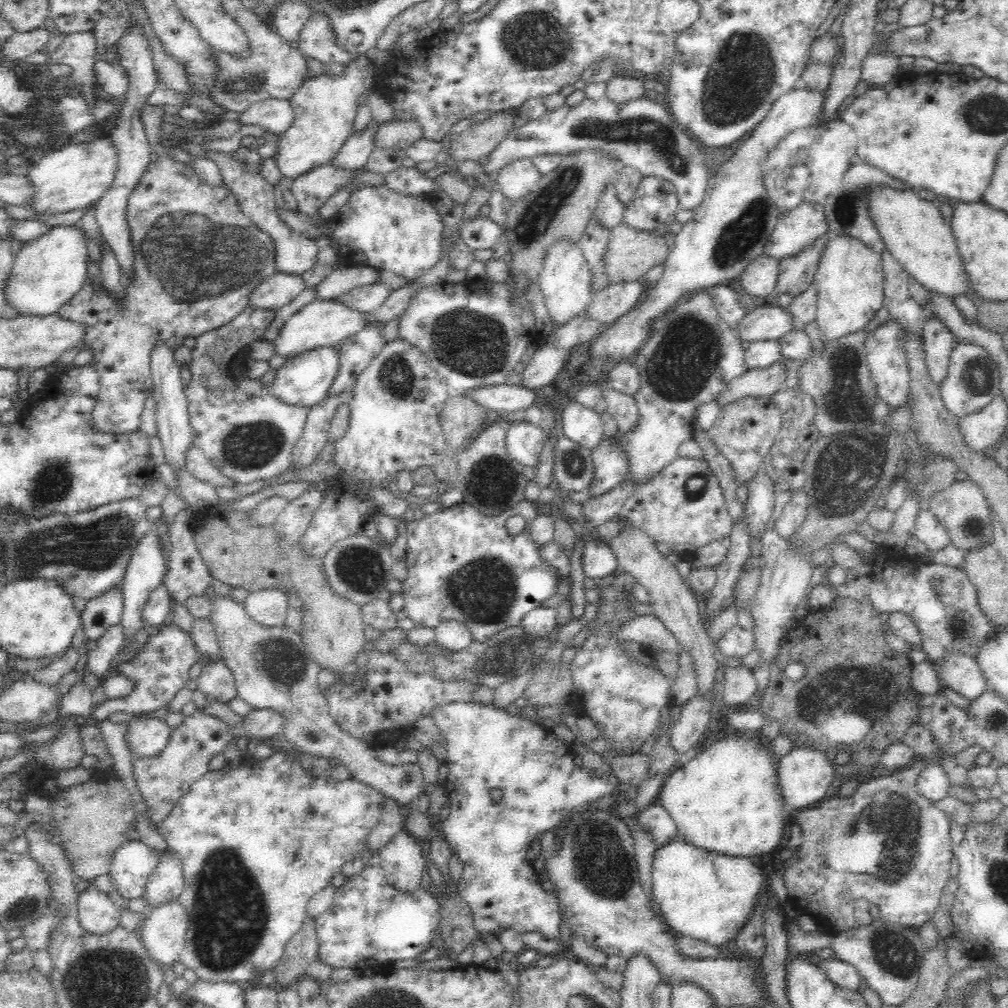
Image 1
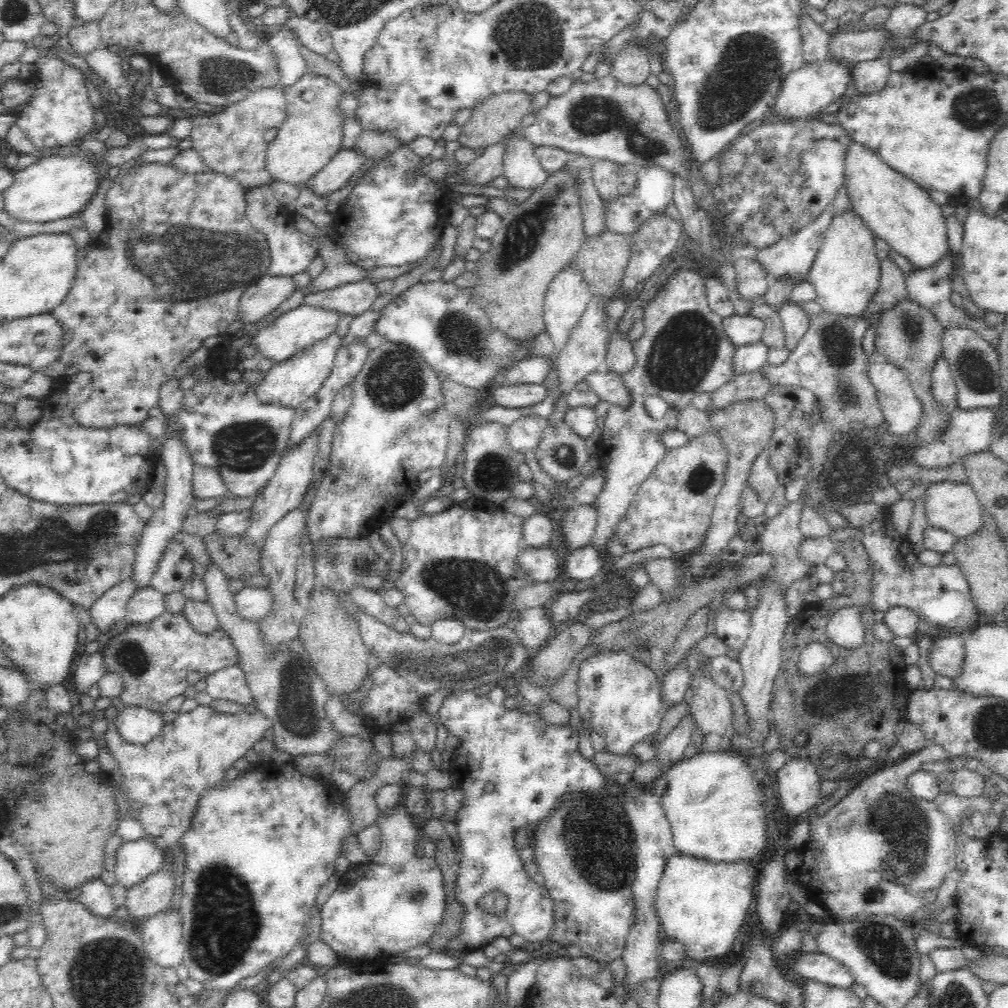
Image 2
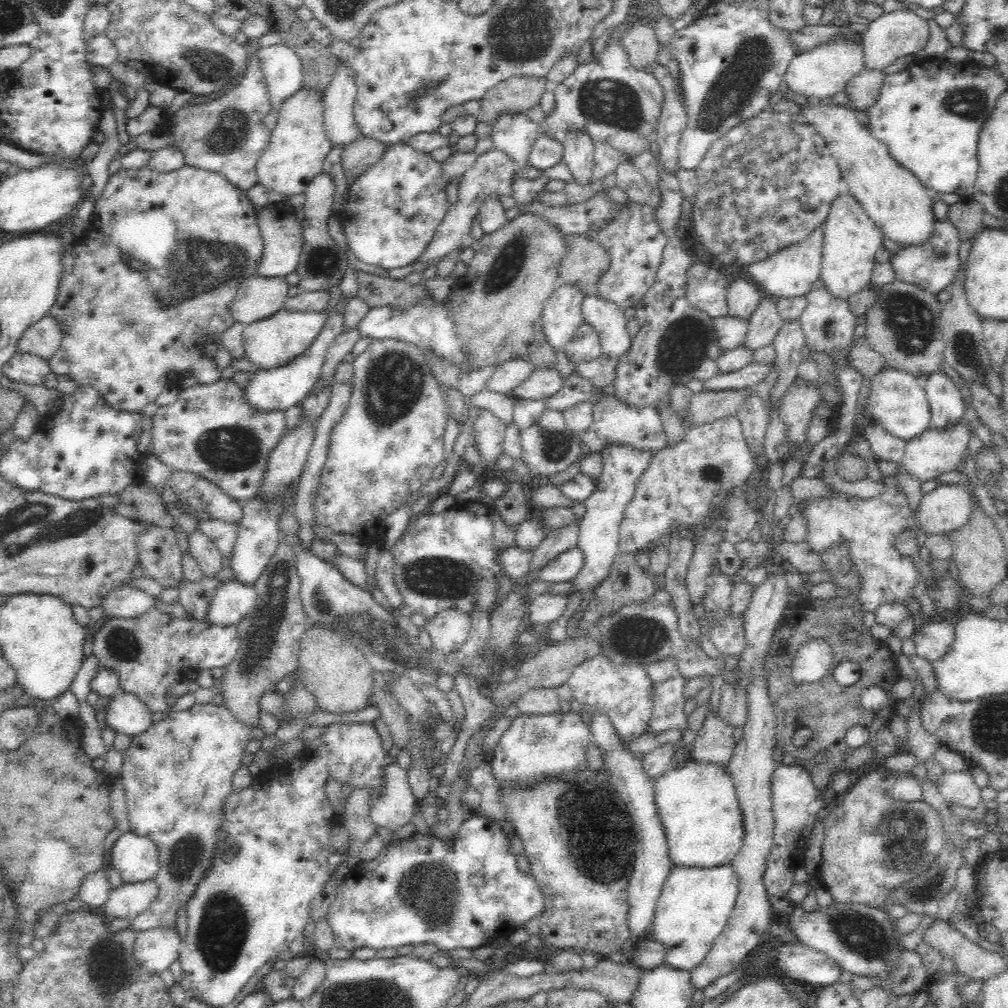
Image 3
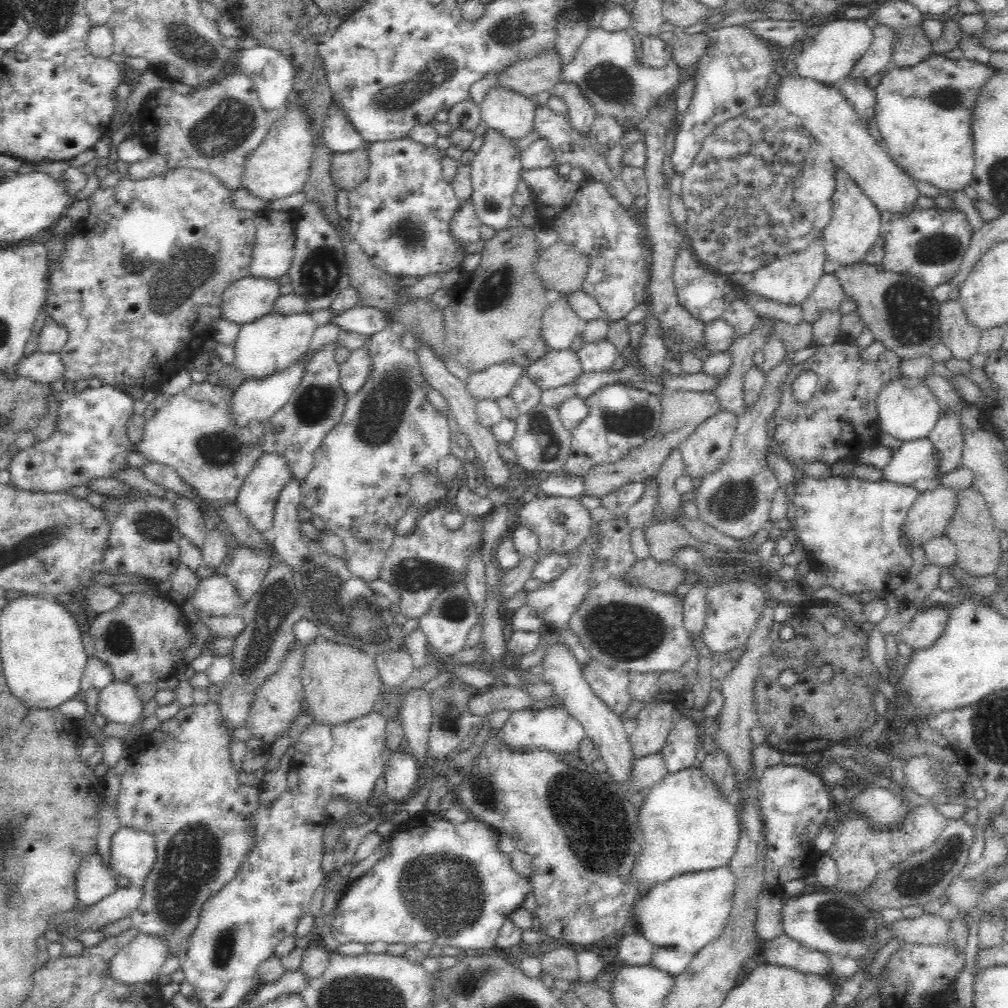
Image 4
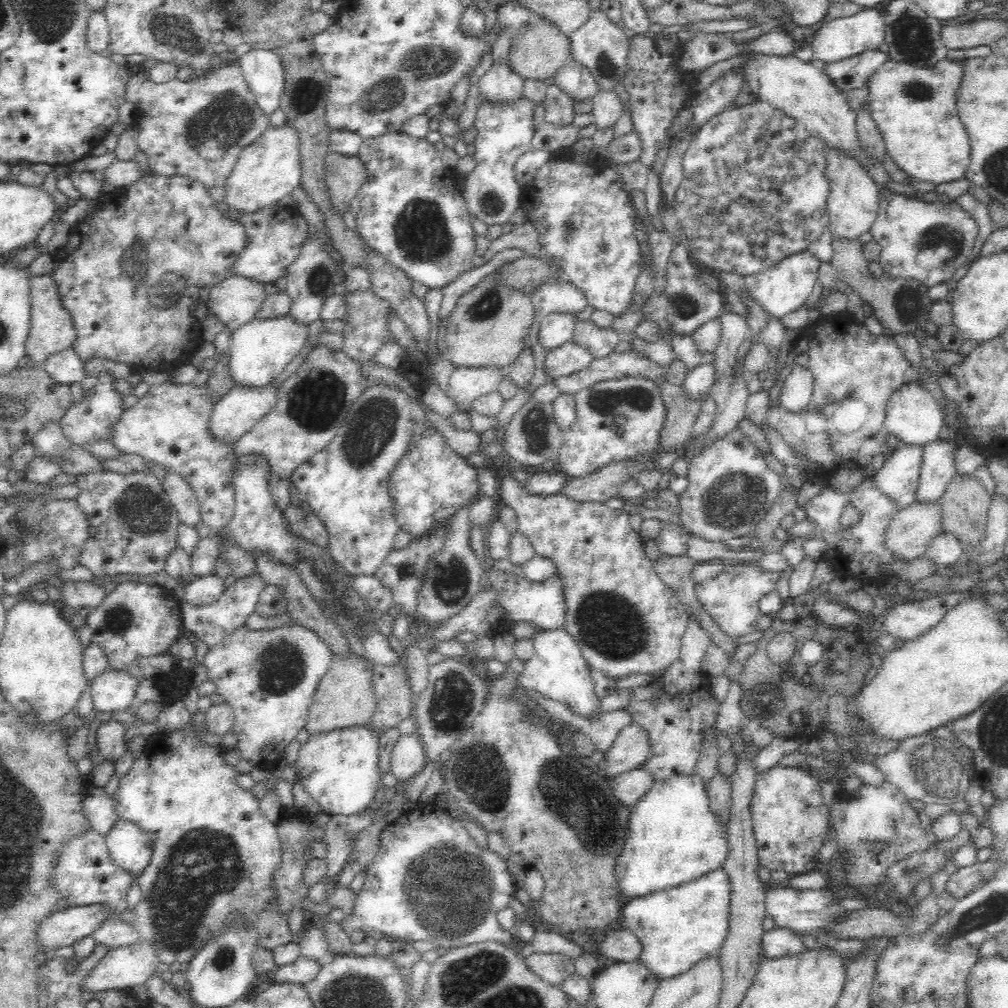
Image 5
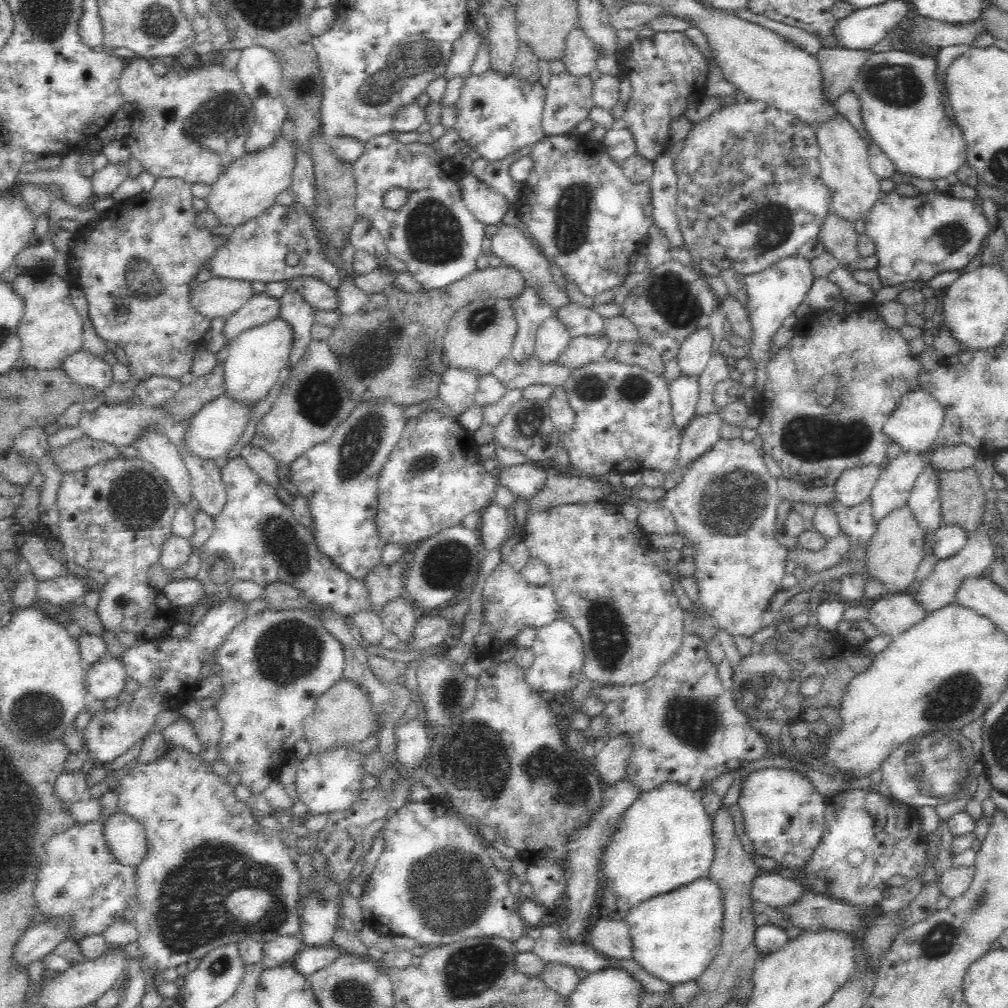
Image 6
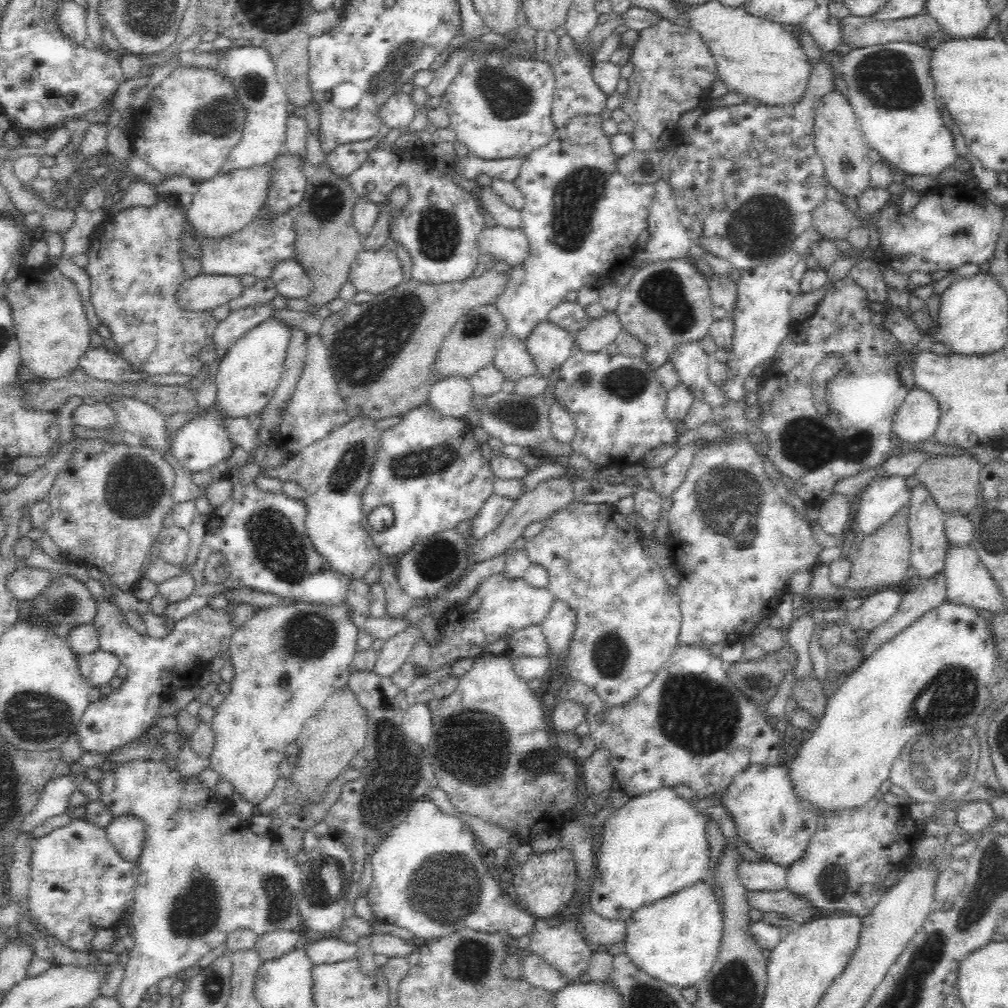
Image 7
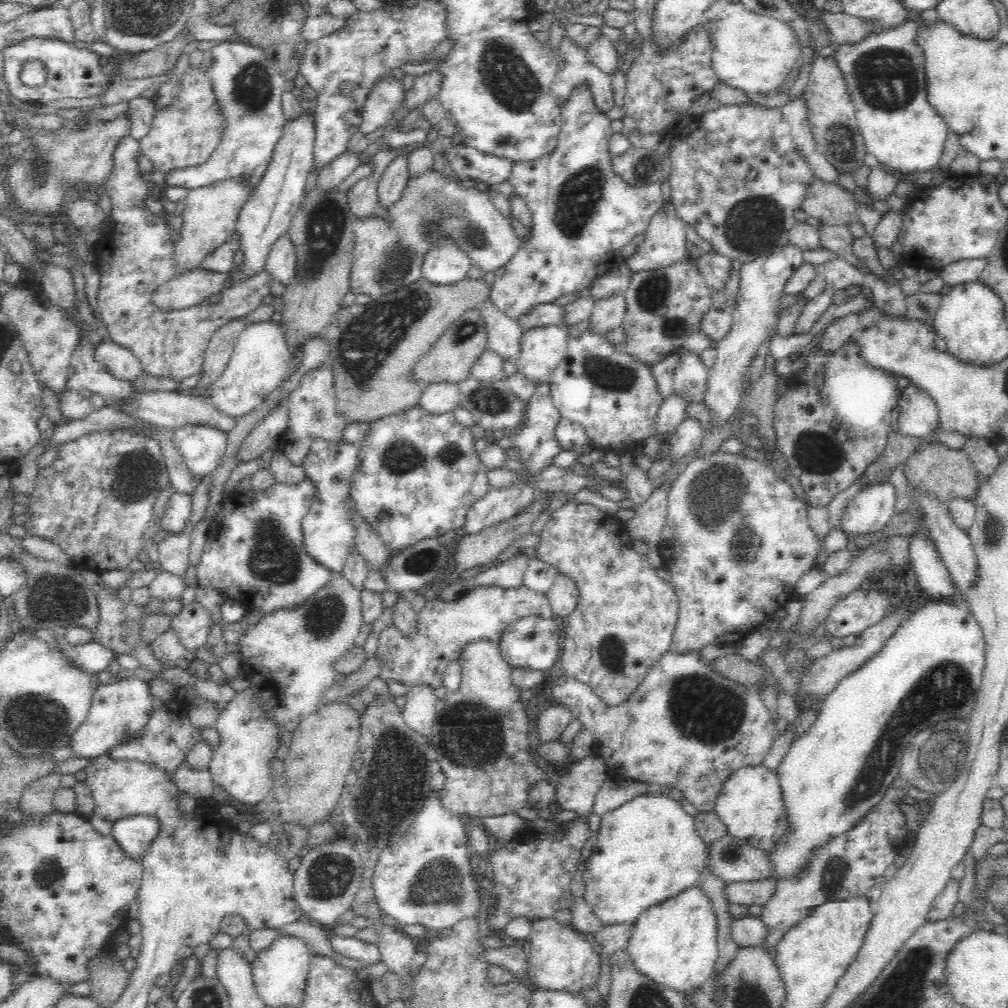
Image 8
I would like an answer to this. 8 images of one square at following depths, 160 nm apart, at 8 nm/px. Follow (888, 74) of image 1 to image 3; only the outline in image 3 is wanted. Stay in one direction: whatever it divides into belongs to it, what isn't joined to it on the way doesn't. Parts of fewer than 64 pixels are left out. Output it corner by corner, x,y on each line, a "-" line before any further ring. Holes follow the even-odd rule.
862,69
852,80
849,80
844,87
848,94
848,100
852,108
867,111
876,104
881,84
886,73
880,70

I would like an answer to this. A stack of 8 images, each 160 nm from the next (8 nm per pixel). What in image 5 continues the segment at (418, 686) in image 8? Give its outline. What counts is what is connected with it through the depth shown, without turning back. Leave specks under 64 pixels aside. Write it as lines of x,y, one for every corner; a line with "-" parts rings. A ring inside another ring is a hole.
413,731
409,734
400,734
391,754
391,773
406,782
411,776
422,772
427,762
419,733

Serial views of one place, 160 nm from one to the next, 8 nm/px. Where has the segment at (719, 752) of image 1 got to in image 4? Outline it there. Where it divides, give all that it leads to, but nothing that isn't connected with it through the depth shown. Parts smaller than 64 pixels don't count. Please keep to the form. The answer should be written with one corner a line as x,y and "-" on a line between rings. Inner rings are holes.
700,765
667,773
644,796
638,814
638,856
629,883
640,895
656,884
689,873
727,866
737,850
740,827
736,807
722,799

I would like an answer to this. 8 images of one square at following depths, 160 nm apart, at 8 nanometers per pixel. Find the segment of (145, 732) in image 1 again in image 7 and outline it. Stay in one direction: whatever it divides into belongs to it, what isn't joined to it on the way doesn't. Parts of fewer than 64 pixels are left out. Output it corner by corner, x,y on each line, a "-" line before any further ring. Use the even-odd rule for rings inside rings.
98,648
77,655
77,665
82,676
88,679
92,686
103,686
116,676
119,660
111,652

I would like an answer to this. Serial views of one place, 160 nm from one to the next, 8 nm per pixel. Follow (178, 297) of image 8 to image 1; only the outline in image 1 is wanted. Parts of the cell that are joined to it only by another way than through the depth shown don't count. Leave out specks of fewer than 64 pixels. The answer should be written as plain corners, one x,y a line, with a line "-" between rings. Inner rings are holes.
276,271
262,279
250,293
247,306
254,311
276,312
286,306
305,289
301,275
289,275

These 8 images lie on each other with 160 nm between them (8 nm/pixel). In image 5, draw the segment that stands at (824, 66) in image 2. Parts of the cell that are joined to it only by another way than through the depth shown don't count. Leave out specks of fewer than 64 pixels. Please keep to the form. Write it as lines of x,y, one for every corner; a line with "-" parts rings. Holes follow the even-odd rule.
878,8
860,9
856,14
842,18
827,19
810,39
813,50
812,62
822,64
826,61
840,60
849,56
884,48
886,34
886,13

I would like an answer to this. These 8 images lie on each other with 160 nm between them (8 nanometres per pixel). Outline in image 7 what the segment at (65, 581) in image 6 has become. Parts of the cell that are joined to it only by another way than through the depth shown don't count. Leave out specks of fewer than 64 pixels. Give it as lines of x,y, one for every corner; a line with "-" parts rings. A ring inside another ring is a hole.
16,567
4,581
4,586
10,595
23,604
38,596
49,581
48,570
30,567

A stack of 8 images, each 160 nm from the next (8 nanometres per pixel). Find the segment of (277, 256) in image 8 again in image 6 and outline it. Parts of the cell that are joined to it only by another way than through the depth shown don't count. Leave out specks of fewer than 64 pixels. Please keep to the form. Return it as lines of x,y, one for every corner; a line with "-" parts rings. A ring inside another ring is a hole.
294,275
283,280
285,292
297,294
316,311
338,311
339,297
332,287
329,287
318,277

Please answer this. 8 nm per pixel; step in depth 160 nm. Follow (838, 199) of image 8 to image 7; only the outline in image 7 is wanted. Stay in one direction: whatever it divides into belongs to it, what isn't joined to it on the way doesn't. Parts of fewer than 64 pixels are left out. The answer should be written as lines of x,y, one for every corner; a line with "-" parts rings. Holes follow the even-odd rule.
824,197
811,212
811,226
828,240
846,239
857,221
842,200

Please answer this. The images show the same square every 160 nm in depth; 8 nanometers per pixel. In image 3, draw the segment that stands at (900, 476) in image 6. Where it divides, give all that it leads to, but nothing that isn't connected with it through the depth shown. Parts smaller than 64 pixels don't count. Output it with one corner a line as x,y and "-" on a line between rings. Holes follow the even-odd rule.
964,421
960,422
958,426
950,428
950,430
938,431
929,428
926,432
906,441
902,462
900,462
900,466
896,469
894,475
906,472
923,483
926,480
938,478
944,472
956,471
965,455
969,439
970,431

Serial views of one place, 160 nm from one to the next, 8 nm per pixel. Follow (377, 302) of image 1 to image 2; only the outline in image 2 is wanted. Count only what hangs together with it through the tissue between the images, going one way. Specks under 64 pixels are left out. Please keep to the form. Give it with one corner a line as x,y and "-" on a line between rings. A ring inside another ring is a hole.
358,281
340,286
304,294
303,303
312,308
324,308
353,317
368,311
379,296
370,281

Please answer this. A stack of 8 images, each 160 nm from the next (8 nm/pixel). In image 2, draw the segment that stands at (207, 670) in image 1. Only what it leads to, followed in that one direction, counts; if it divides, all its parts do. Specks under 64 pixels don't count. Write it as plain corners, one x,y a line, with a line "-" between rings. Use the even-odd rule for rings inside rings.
238,663
222,668
206,678
206,691
215,699
231,700
240,705
255,705
254,695

